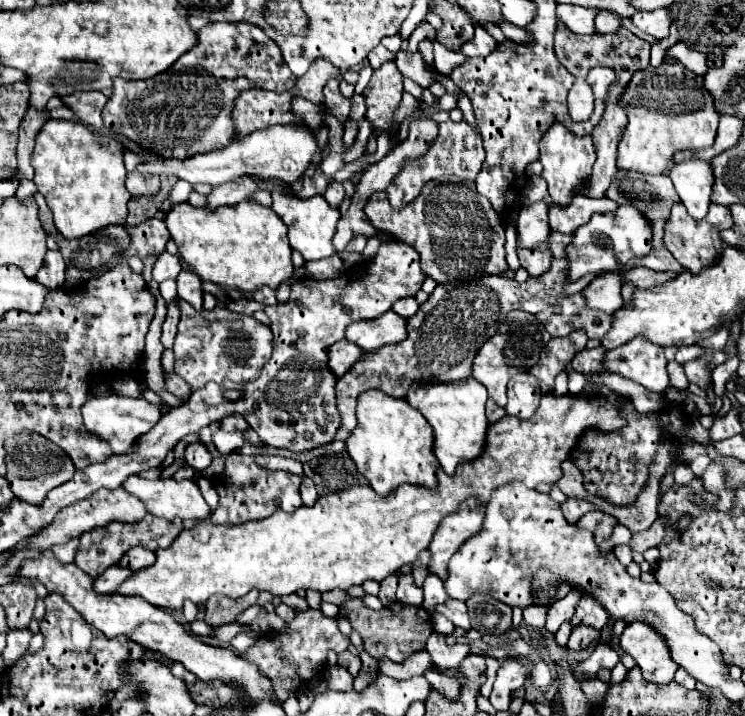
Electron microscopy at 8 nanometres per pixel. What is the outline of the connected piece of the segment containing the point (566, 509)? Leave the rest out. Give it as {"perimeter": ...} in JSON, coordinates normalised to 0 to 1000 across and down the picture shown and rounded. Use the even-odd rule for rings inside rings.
{"perimeter":[[[761,694],[761,697],[753,703],[753,714],[756,714],[756,719],[758,719],[758,725],[761,725],[764,730],[774,730],[774,725],[777,725],[780,719],[785,719],[788,714],[796,714],[796,711],[799,711],[796,703],[785,700],[785,697],[774,697],[774,694]]]}

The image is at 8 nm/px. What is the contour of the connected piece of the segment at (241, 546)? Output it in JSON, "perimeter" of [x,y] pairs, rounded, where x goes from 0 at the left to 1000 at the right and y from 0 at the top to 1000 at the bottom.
{"perimeter":[[[729,552],[726,566],[713,585],[702,588],[681,580],[678,585],[659,591],[654,605],[654,627],[646,635],[646,641],[619,647],[608,666],[600,666],[595,658],[589,658],[589,683],[584,686],[554,677],[538,677],[522,694],[509,694],[495,677],[477,677],[458,689],[442,689],[436,694],[428,694],[420,708],[404,705],[391,719],[383,714],[372,714],[358,725],[332,728],[326,733],[286,733],[270,728],[259,739],[243,742],[243,747],[232,756],[227,767],[211,767],[211,784],[203,792],[179,800],[154,823],[154,828],[184,831],[208,848],[235,853],[246,848],[248,837],[256,837],[259,842],[275,842],[283,831],[302,831],[318,837],[332,831],[337,823],[361,825],[364,831],[388,831],[401,823],[426,823],[434,828],[450,820],[468,823],[474,817],[487,817],[493,809],[514,811],[517,806],[528,803],[536,792],[554,786],[560,775],[576,764],[579,747],[584,744],[589,728],[597,719],[611,716],[627,694],[643,694],[646,700],[656,700],[659,689],[667,680],[689,672],[697,672],[713,683],[718,683],[723,675],[740,677],[753,669],[750,649],[753,644],[764,641],[764,633],[774,624],[774,613],[785,599],[799,596],[804,602],[826,602],[836,594],[839,588],[828,582],[828,568],[807,554],[783,560],[769,557],[766,552]]]}

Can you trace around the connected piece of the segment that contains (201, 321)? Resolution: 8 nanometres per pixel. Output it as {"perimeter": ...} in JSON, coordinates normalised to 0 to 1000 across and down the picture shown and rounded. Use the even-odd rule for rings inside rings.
{"perimeter":[[[238,418],[238,426],[243,432],[243,446],[240,446],[240,459],[238,459],[238,473],[248,473],[251,479],[232,482],[235,490],[235,521],[254,532],[262,546],[262,541],[272,541],[272,535],[289,532],[299,535],[302,529],[318,532],[318,535],[332,535],[345,529],[345,521],[361,504],[364,490],[366,490],[366,465],[358,454],[348,451],[342,443],[313,437],[302,429],[289,429],[286,434],[270,432],[262,434],[251,420]]]}

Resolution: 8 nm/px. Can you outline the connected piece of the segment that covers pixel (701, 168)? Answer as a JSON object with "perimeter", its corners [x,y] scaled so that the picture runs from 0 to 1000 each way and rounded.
{"perimeter":[[[917,225],[906,228],[895,244],[901,247],[914,284],[922,289],[930,306],[941,306],[949,300],[949,289],[954,284],[954,261],[957,244],[949,225]]]}

